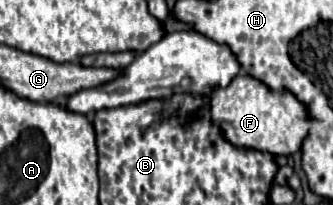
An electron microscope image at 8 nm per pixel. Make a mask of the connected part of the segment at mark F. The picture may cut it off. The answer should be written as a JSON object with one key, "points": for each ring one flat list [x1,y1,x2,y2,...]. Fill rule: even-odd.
{"points":[[247,72,237,74,233,78,233,84,229,84,229,88,217,88,217,92,211,92,211,116,213,116,213,124,217,124,223,132,225,138,235,144,235,146,243,146,243,148,261,148,263,152,269,154,295,154,301,150,303,140,307,138,307,128,311,124,311,116,307,112,307,106,295,98,293,92,289,90,271,90,267,88,261,80,249,76]]}

